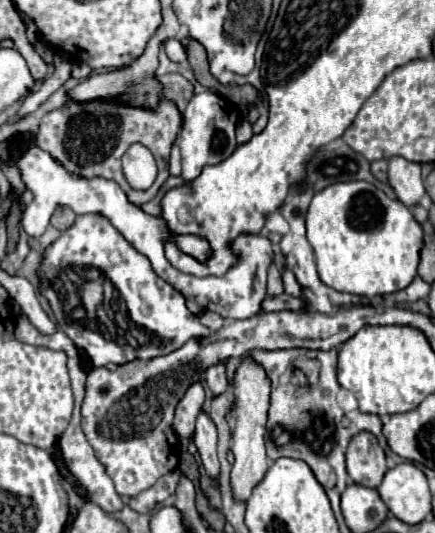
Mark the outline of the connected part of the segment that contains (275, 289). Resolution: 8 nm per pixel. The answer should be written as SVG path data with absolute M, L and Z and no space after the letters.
M273 263L268 271L267 278L267 296L275 297L284 292L284 286L281 277L281 265Z

